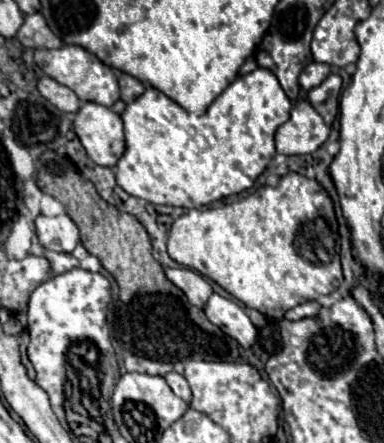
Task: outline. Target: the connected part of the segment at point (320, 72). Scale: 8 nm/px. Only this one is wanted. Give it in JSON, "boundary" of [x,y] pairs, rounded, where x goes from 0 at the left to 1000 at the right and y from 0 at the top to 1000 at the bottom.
{"boundary":[[[810,140],[779,172],[779,190],[789,203],[810,203],[820,194],[831,194],[852,172],[862,167],[862,149],[857,144],[836,144],[836,140]]]}

